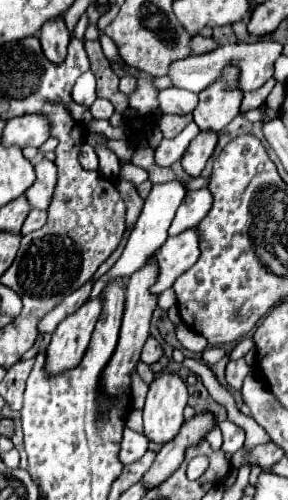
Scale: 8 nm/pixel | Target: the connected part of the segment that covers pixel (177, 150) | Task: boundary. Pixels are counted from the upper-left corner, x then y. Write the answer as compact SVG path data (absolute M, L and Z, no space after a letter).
M189 123L177 137L165 139L155 147L155 165L159 167L171 167L175 161L181 159L185 149L189 147L189 141L195 139L199 133L199 127L195 123Z

